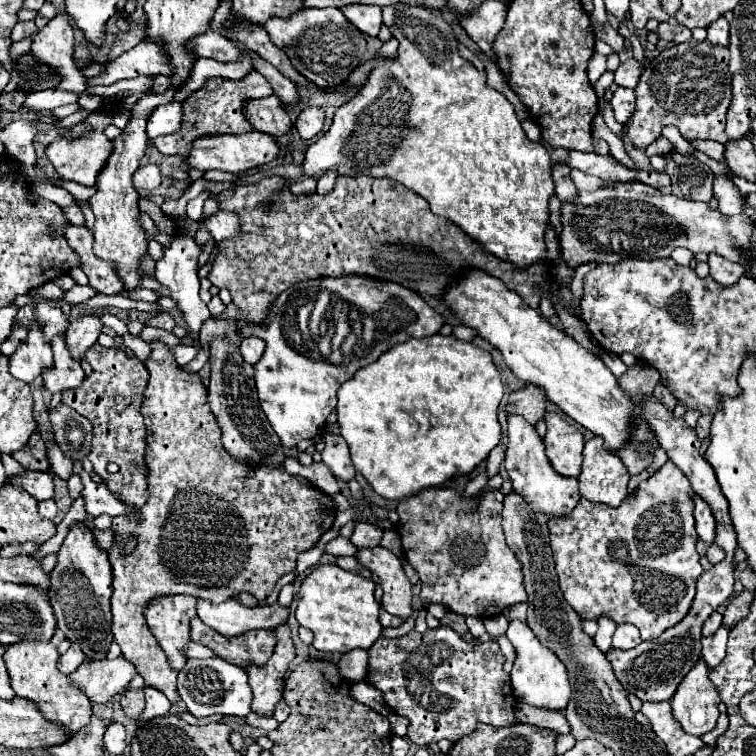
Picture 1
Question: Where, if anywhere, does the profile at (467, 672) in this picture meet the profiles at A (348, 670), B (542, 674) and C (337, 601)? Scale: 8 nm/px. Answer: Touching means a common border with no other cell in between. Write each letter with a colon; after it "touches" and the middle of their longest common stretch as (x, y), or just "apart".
A: touches (367, 664)
B: touches (511, 688)
C: touches (374, 641)

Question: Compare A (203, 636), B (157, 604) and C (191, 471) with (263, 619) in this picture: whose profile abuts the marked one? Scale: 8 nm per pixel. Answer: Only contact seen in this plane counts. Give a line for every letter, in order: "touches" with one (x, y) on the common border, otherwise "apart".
A: touches (230, 635)
B: touches (195, 608)
C: touches (212, 602)

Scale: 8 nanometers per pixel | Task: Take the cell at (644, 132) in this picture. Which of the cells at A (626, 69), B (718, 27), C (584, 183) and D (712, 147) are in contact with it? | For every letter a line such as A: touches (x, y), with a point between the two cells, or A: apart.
A: touches (640, 76)
B: touches (716, 44)
C: apart
D: touches (707, 139)

